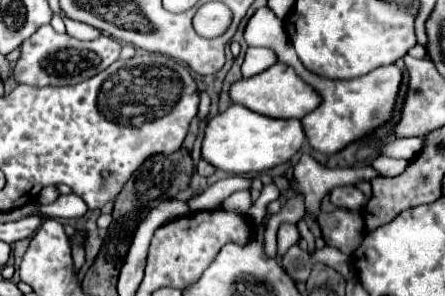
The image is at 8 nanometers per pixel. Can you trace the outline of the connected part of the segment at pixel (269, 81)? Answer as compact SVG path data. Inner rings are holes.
M276 63L250 79L236 81L230 87L230 97L234 103L240 103L248 109L254 109L256 113L270 115L276 119L294 119L294 117L302 119L304 115L308 115L322 103L322 97L316 93L316 89L312 85L308 85L306 81L302 81L296 75L296 71L284 63Z

